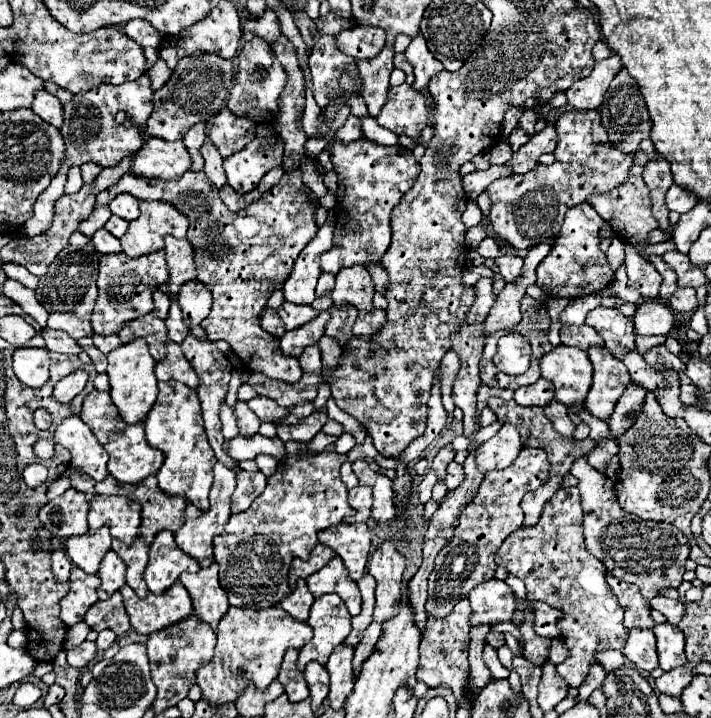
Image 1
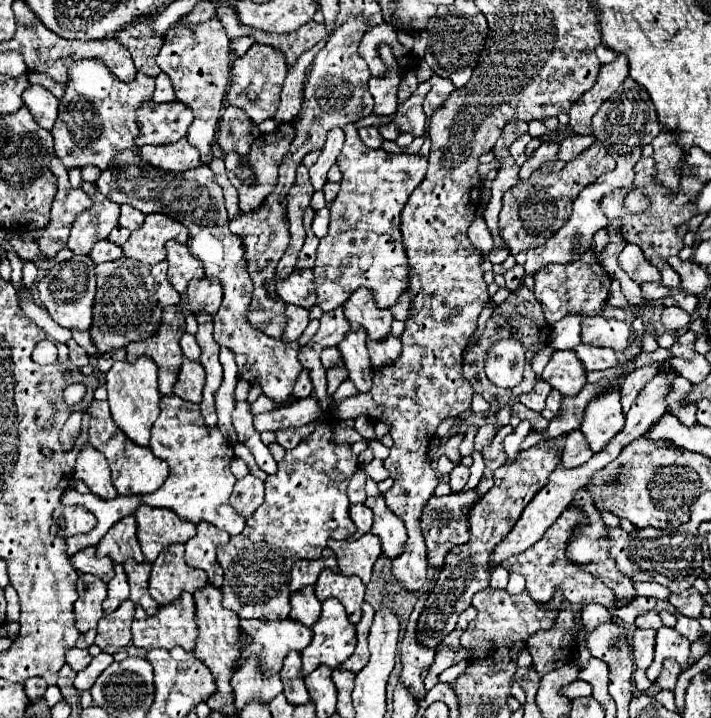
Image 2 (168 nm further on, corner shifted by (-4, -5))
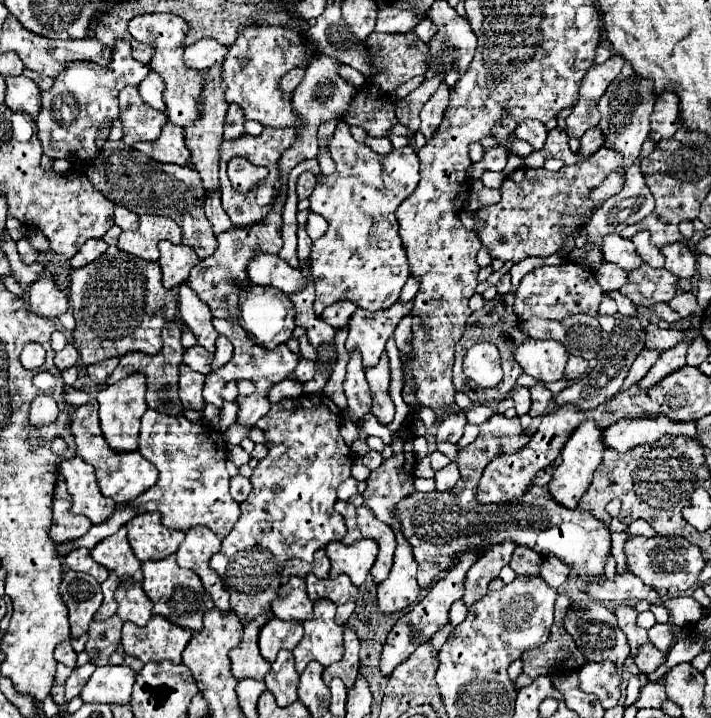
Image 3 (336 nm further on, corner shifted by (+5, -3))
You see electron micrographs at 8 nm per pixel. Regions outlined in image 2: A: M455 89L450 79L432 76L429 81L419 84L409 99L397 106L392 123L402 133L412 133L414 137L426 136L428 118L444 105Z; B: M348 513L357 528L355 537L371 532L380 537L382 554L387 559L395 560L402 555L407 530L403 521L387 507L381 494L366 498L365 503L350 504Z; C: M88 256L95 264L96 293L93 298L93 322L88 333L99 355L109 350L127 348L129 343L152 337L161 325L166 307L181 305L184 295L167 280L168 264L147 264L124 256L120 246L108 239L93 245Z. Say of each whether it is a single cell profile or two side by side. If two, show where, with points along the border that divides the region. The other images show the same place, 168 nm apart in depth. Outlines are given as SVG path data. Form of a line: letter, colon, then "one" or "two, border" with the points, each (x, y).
A: two, border (430, 80), (430, 88), (422, 102), (423, 112), (428, 117)
B: two, border (363, 504), (373, 513), (371, 531)
C: two, border (123, 256), (115, 260), (98, 262), (96, 264)

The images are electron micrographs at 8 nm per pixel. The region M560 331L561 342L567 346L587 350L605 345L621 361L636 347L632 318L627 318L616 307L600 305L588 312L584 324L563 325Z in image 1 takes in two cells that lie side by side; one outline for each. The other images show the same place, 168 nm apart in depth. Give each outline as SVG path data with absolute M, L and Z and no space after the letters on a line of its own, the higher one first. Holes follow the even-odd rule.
M598 306L588 312L585 323L599 333L605 347L618 360L623 361L636 347L632 318L627 318L616 307Z
M586 323L580 325L563 325L560 331L561 342L567 346L587 350L589 347L604 345L604 340L601 339L599 333Z

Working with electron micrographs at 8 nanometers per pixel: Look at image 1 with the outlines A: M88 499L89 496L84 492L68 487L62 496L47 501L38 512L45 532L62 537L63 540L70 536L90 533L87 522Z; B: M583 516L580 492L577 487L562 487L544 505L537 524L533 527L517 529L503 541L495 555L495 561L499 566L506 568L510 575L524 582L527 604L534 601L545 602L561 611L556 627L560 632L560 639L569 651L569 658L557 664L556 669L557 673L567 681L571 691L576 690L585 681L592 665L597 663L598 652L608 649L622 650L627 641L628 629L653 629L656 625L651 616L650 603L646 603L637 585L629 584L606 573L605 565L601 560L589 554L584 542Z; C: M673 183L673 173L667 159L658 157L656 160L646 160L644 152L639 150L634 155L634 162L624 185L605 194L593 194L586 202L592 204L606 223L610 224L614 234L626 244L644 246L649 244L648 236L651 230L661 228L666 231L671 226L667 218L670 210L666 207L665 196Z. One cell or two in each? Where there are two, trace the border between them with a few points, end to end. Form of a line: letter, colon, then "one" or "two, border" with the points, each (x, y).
A: one
B: two, border (606, 573), (605, 579), (622, 607), (623, 624), (628, 628)
C: two, border (645, 159), (642, 179), (648, 190), (650, 212), (658, 227)

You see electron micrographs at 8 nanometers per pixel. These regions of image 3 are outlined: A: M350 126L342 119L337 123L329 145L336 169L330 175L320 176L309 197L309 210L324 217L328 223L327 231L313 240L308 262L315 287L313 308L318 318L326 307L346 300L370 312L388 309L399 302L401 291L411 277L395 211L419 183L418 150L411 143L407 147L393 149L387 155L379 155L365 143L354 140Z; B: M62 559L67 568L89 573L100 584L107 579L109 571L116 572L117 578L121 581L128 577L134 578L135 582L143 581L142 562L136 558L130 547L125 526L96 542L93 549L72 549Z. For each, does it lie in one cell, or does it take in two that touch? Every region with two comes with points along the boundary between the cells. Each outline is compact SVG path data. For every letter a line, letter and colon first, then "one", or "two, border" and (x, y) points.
A: one
B: two, border (90, 550), (89, 554), (91, 557), (109, 570)

